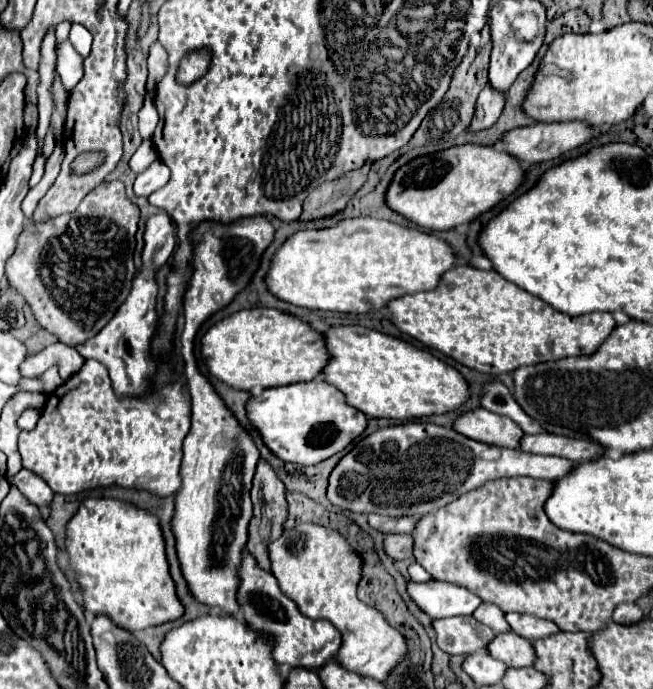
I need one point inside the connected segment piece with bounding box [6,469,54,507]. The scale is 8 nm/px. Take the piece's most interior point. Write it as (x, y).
(32, 487)

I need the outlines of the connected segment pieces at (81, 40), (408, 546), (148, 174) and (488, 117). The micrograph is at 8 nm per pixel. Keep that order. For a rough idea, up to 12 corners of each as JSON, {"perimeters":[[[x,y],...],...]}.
{"perimeters":[[[72,23],[70,43],[88,57],[92,35],[84,25]],[[386,535],[384,553],[394,561],[412,557],[412,537]],[[154,161],[138,174],[133,190],[149,196],[166,185],[170,169]],[[488,83],[476,103],[470,131],[494,125],[504,93]]]}

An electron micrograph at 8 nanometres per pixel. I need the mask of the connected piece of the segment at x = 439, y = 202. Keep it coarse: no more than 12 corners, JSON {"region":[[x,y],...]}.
{"region":[[454,145],[394,173],[384,201],[428,231],[522,185],[502,149]]}

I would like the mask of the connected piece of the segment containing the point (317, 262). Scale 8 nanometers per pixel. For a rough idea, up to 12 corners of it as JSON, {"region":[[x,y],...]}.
{"region":[[354,217],[292,233],[264,283],[366,313],[434,289],[454,251]]}

